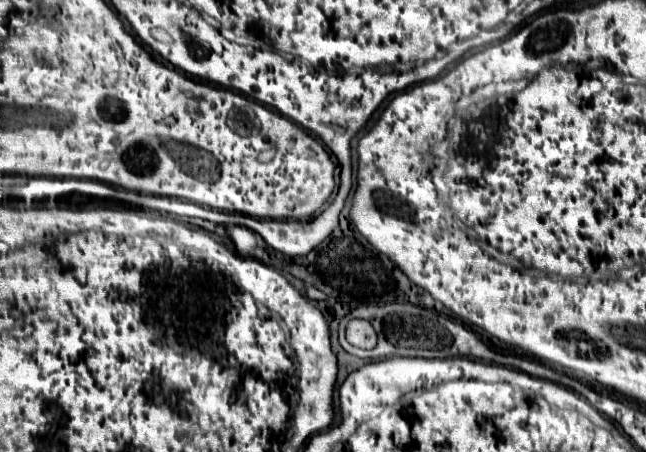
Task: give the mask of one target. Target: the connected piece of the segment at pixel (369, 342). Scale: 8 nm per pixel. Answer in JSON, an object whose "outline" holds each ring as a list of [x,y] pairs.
{"outline":[[[351,320],[347,326],[347,338],[353,346],[363,350],[371,350],[377,346],[377,332],[371,322],[365,320]]]}

